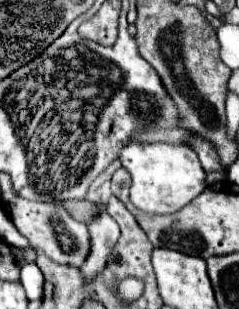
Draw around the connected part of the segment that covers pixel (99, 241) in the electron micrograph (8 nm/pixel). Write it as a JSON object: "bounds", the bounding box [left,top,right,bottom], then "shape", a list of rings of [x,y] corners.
{"bounds":[80,206,120,278],"shape":[[[106,206],[98,208],[96,216],[86,222],[86,228],[90,234],[90,252],[80,270],[86,278],[94,278],[106,266],[108,250],[112,250],[112,246],[118,242],[120,230],[116,220],[106,212]]]}

